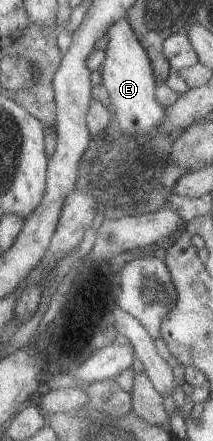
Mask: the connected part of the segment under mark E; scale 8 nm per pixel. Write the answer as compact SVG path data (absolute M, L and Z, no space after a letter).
M125 17L115 20L106 30L106 48L104 58L97 68L101 76L101 84L108 94L110 106L107 127L96 137L91 137L87 149L79 162L76 190L92 195L95 198L97 215L106 219L138 216L153 213L164 206L168 196L172 194L174 181L184 172L169 159L169 146L174 140L171 135L158 132L157 126L163 117L165 107L154 101L154 88L158 85L150 68L150 61L136 40Z

